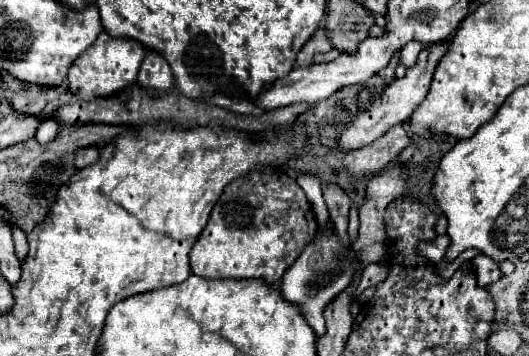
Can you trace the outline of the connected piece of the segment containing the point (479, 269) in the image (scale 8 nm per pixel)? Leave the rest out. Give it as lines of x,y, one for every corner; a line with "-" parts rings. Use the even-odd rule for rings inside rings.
478,256
472,260
472,264
476,266
476,276
478,276
478,284
480,286
488,286
496,280
500,280
504,274
500,272
498,264
492,262
488,256

